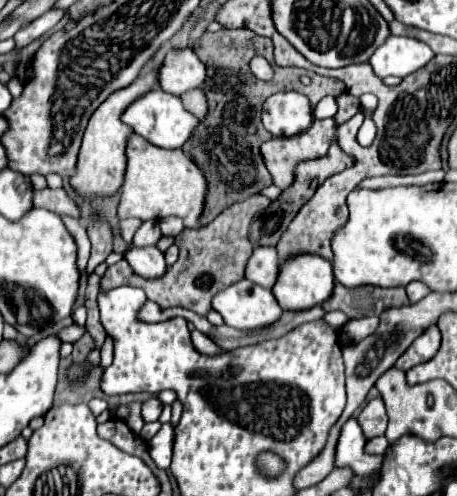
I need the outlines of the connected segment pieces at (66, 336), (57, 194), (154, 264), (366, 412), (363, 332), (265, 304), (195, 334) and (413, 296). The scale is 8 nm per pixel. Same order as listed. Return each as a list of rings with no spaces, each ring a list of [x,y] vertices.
[[[72,324],[72,326],[66,326],[66,328],[62,328],[56,336],[62,340],[62,342],[76,342],[82,334],[84,334],[86,330],[84,328],[78,328],[76,324]]]
[[[52,188],[34,190],[32,204],[36,208],[46,208],[46,210],[50,210],[54,214],[68,214],[72,218],[80,216],[78,206],[68,198],[68,194],[62,188],[58,188],[58,190],[52,190]]]
[[[128,244],[128,248],[124,250],[122,256],[134,268],[134,272],[138,272],[140,276],[154,278],[154,276],[162,276],[162,272],[166,272],[164,254],[156,246],[134,248],[134,244]]]
[[[372,398],[364,410],[356,416],[364,438],[372,440],[376,436],[384,436],[386,432],[386,424],[388,424],[388,416],[386,416],[386,408],[382,404],[382,398]]]
[[[360,318],[360,320],[350,320],[348,324],[344,324],[342,334],[346,336],[346,340],[362,340],[366,336],[370,336],[370,332],[374,332],[374,326],[378,326],[378,318]]]
[[[246,278],[218,292],[212,300],[212,308],[224,318],[224,322],[238,330],[252,330],[278,320],[282,314],[274,294]]]
[[[192,330],[192,344],[196,346],[196,350],[198,352],[202,352],[202,354],[220,354],[220,352],[224,352],[224,350],[218,350],[218,346],[214,346],[214,342],[208,338],[208,336],[204,336],[202,332],[198,332],[198,330]]]
[[[410,282],[406,286],[406,292],[408,292],[410,302],[420,302],[424,296],[430,294],[430,288],[426,284],[422,284],[422,282]]]

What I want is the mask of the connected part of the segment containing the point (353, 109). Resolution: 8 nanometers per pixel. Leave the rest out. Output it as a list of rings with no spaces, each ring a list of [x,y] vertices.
[[[344,92],[344,94],[340,94],[338,98],[336,98],[336,102],[338,102],[338,112],[336,112],[336,116],[334,116],[334,120],[338,120],[336,124],[344,124],[346,120],[350,120],[356,112],[358,112],[358,98],[356,96],[350,96],[348,92]]]

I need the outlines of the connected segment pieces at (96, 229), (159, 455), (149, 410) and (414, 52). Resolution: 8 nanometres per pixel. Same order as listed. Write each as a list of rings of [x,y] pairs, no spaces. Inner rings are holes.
[[[92,220],[88,224],[88,236],[90,236],[90,242],[92,242],[92,254],[90,254],[90,260],[88,260],[86,274],[90,276],[94,272],[94,268],[98,264],[102,264],[106,260],[106,256],[112,252],[112,232],[110,232],[110,226],[106,222]]]
[[[170,423],[162,424],[160,430],[148,442],[148,451],[154,464],[162,470],[168,470],[172,458],[174,428]]]
[[[156,396],[142,404],[142,420],[144,420],[144,422],[154,422],[154,420],[158,420],[160,412],[162,412],[162,404],[160,404],[160,400],[158,400]]]
[[[390,36],[370,58],[370,66],[378,78],[398,76],[406,78],[418,68],[426,66],[434,58],[434,52],[428,44],[406,38],[406,36]]]

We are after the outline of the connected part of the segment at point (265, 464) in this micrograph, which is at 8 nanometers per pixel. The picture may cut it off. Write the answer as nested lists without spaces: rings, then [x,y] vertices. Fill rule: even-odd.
[[[262,454],[260,456],[260,466],[266,474],[282,472],[282,460],[278,460],[278,456],[274,456],[274,454]]]

